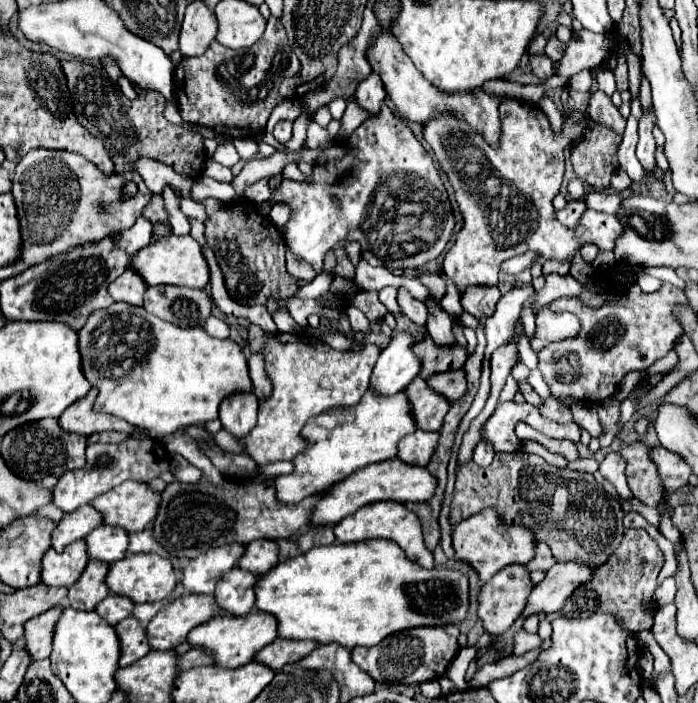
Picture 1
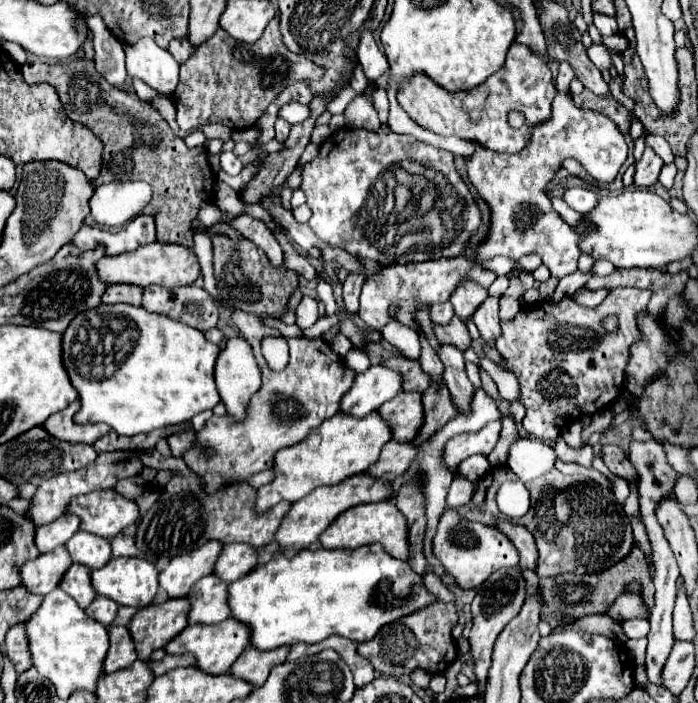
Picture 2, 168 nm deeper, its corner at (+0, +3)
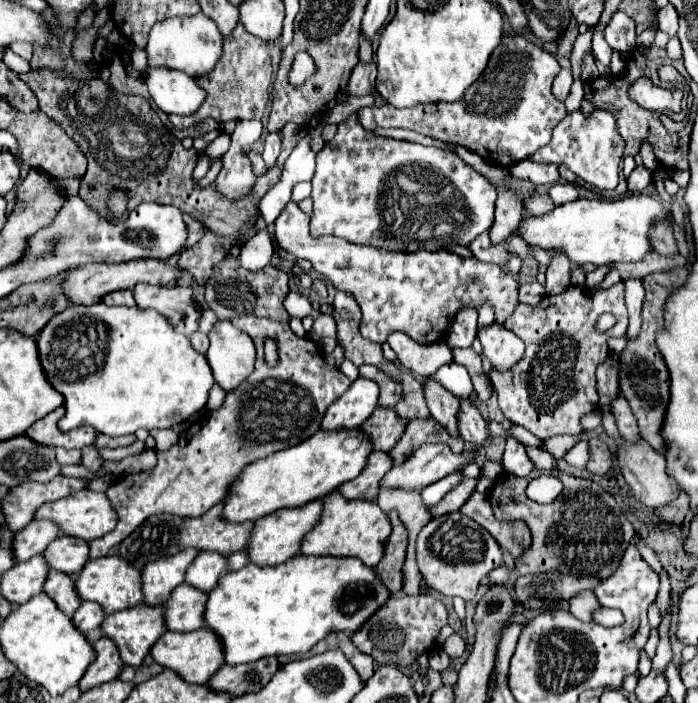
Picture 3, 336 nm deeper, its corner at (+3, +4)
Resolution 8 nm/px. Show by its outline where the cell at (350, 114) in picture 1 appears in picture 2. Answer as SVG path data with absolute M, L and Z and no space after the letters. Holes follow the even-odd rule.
M357 65L354 69L354 75L350 81L350 86L356 90L359 94L362 94L367 86L369 85L369 82L367 81L363 71L362 67L360 65Z

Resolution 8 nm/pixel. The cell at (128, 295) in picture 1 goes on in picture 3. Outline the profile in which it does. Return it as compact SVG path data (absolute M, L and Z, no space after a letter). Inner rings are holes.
M117 290L117 292L111 292L103 298L103 304L107 306L135 306L135 300L133 300L133 292L131 290Z

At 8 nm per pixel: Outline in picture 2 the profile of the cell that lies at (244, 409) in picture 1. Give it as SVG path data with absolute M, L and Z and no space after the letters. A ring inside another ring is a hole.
M234 337L228 339L218 361L216 361L216 387L222 397L222 403L226 405L226 411L236 419L244 421L246 419L246 409L250 405L250 397L260 389L260 369L256 365L252 347L246 343L244 337Z

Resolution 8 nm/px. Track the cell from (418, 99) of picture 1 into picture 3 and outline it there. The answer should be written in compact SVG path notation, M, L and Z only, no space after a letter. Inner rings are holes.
M503 34L485 72L469 86L461 100L407 110L397 110L389 104L361 108L359 122L369 132L375 128L409 128L443 142L459 144L477 152L489 164L509 168L547 146L553 128L565 118L565 104L551 94L551 84L559 70L561 66L555 56L537 42L527 40L523 34Z

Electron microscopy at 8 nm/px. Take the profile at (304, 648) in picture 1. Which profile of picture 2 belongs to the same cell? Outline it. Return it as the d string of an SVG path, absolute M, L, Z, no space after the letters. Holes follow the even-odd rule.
M246 649L230 667L230 673L234 677L242 677L252 685L262 685L268 675L270 669L278 663L282 663L286 659L290 649L270 649L270 653L258 653L258 649Z

